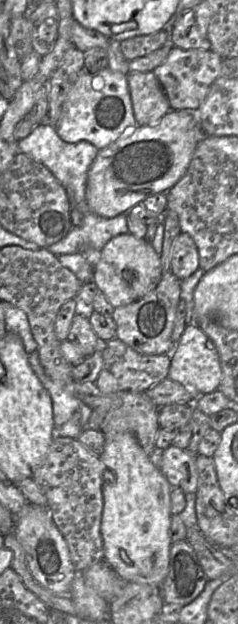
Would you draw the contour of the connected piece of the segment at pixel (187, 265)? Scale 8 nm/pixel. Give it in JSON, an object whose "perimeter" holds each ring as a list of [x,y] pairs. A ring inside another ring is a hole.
{"perimeter":[[[180,232],[171,248],[170,271],[180,280],[191,276],[199,268],[199,253],[190,235]]]}

